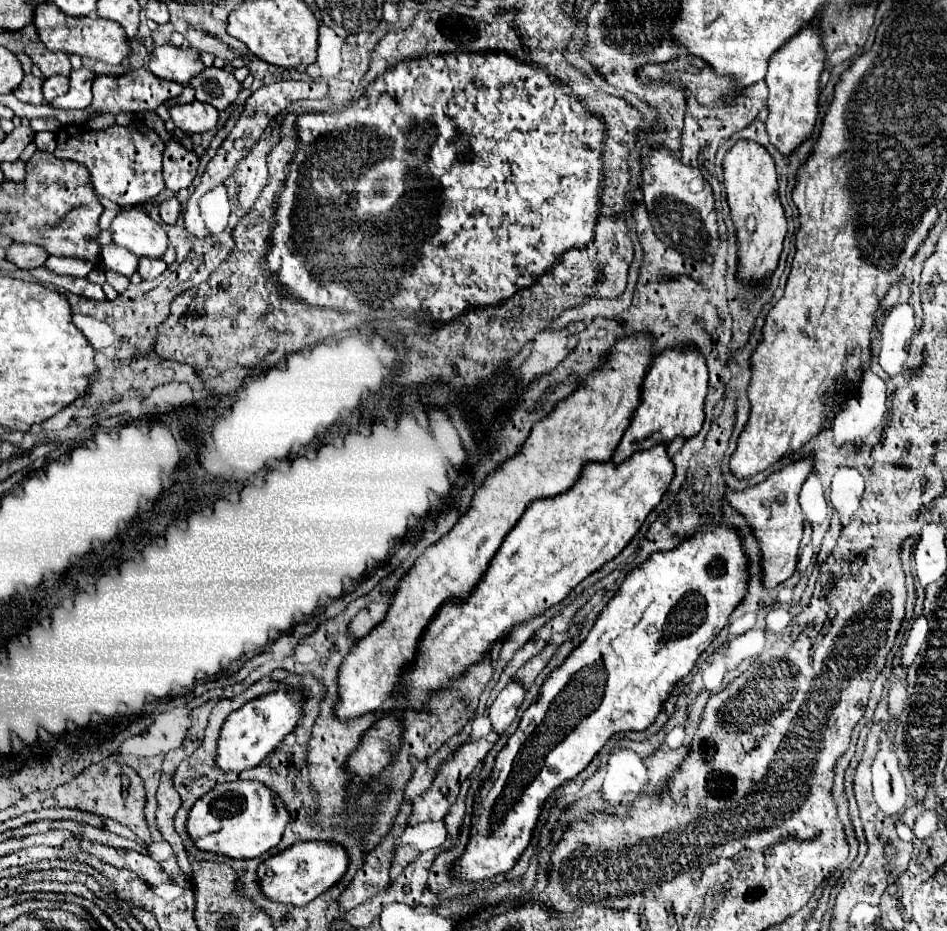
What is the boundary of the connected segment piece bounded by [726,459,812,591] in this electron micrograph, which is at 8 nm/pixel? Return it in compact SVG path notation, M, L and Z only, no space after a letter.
M810 459L790 463L788 467L780 469L778 473L772 473L760 485L750 487L750 489L740 491L740 493L730 491L726 495L728 505L746 519L746 523L750 525L752 535L760 547L762 587L766 591L778 587L796 569L796 555L798 555L798 545L802 539L802 523L804 523L804 515L802 515L802 509L798 505L798 493L802 489L802 483L810 475L810 469L812 469Z

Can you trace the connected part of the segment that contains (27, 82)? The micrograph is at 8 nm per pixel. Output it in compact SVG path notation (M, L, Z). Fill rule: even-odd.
M28 75L24 77L24 81L20 83L20 87L12 93L16 99L20 99L22 103L32 103L32 105L42 105L44 97L42 97L42 77L34 77Z

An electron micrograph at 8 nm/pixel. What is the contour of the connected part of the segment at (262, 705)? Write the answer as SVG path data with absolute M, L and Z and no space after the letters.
M276 691L262 695L258 699L248 701L238 711L230 713L226 723L220 729L218 745L216 745L216 765L220 771L226 773L242 773L246 769L252 769L260 765L298 723L300 719L300 695L298 693L286 693Z

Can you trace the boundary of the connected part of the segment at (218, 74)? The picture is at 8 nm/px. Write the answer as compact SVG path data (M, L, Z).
M208 67L194 75L188 85L194 89L194 97L198 101L212 103L218 111L224 111L240 91L240 83L234 79L234 75L216 67Z

